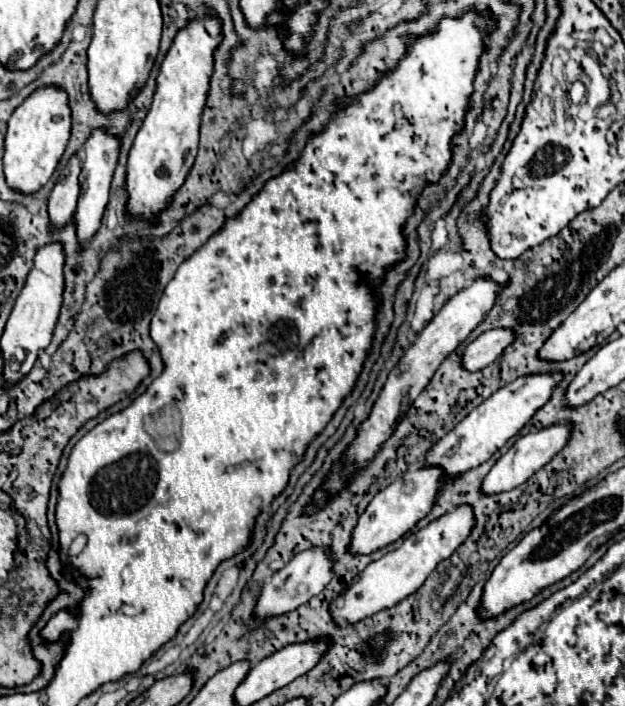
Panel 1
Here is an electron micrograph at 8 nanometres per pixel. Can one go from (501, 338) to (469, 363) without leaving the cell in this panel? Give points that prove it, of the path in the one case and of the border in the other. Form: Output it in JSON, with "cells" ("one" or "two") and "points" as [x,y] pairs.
{"cells":"one","points":[[491,339]]}

